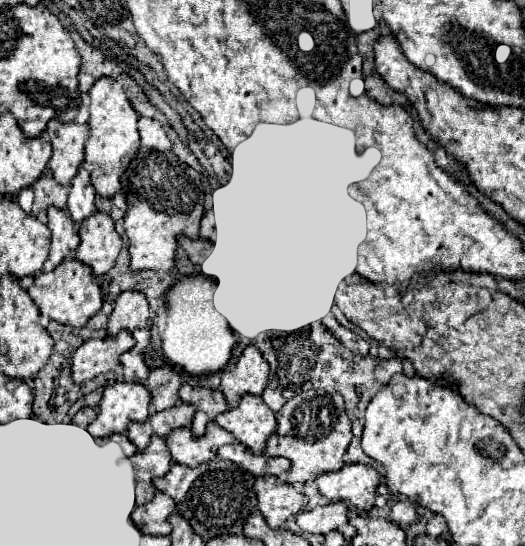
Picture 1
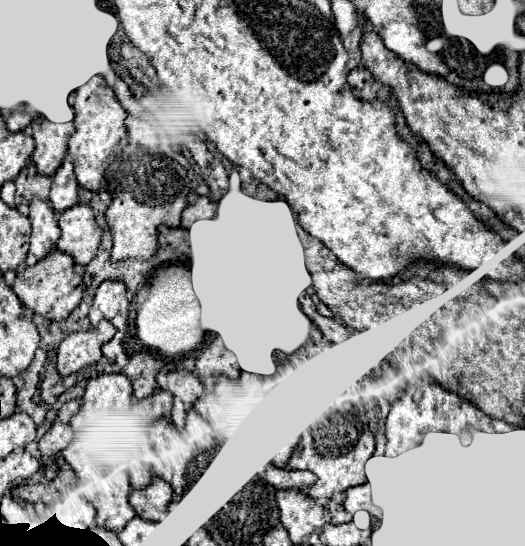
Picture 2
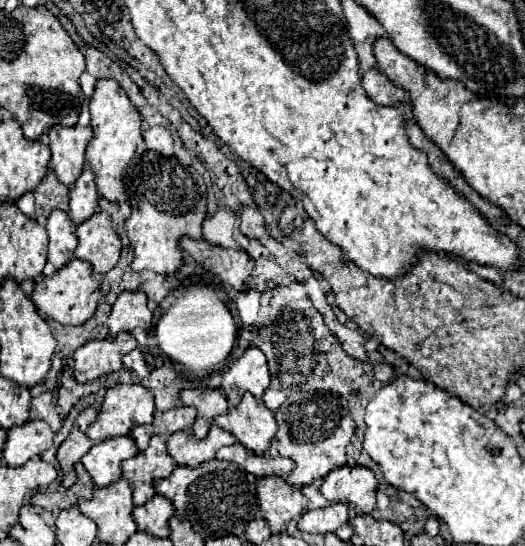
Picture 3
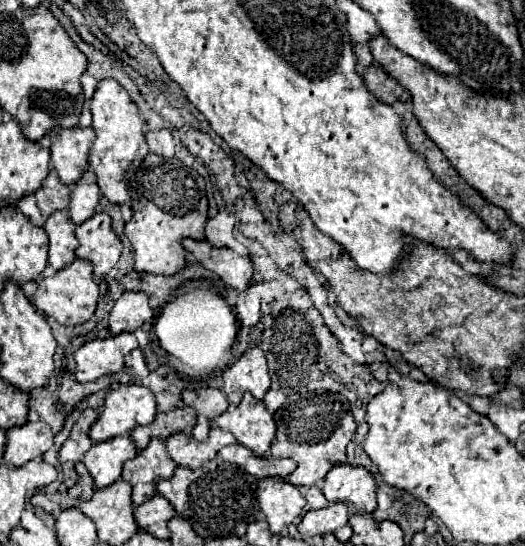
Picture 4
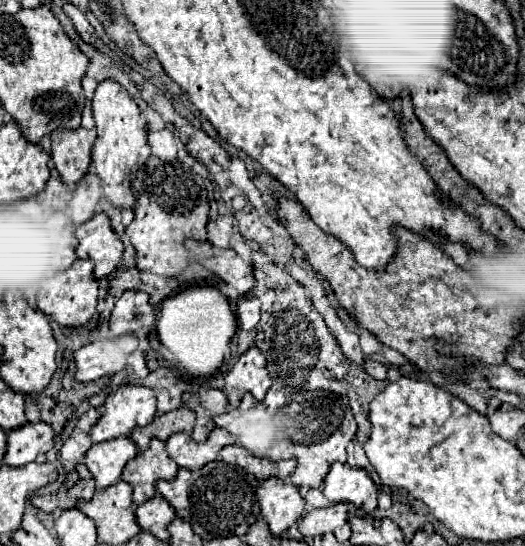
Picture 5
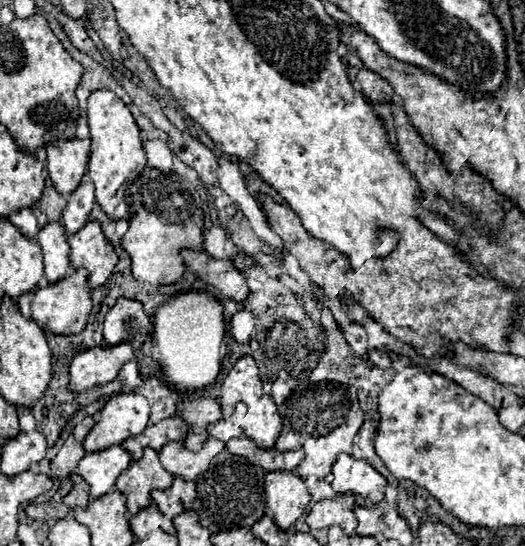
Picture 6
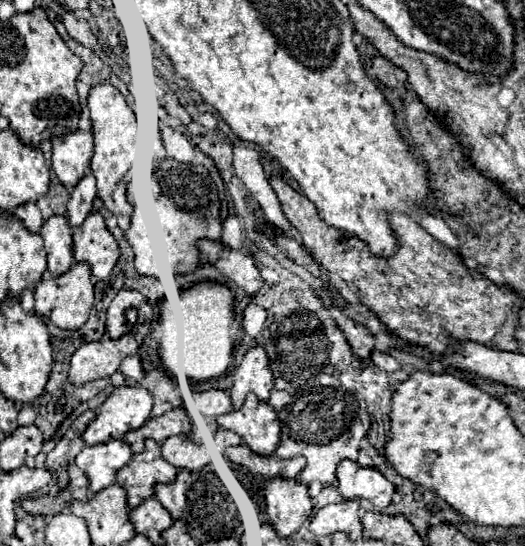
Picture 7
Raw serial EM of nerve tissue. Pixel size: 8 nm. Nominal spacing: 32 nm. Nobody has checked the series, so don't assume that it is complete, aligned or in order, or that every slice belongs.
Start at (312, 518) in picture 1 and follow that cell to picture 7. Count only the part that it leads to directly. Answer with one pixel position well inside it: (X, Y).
(337, 518)

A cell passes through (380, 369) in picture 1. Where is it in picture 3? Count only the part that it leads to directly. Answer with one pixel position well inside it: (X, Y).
(384, 372)

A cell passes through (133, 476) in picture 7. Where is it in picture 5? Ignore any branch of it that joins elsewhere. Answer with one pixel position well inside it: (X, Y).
(153, 465)

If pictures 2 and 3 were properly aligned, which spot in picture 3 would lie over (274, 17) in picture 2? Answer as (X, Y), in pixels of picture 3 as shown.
(284, 16)

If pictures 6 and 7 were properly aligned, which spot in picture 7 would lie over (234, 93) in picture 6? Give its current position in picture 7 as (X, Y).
(252, 81)

